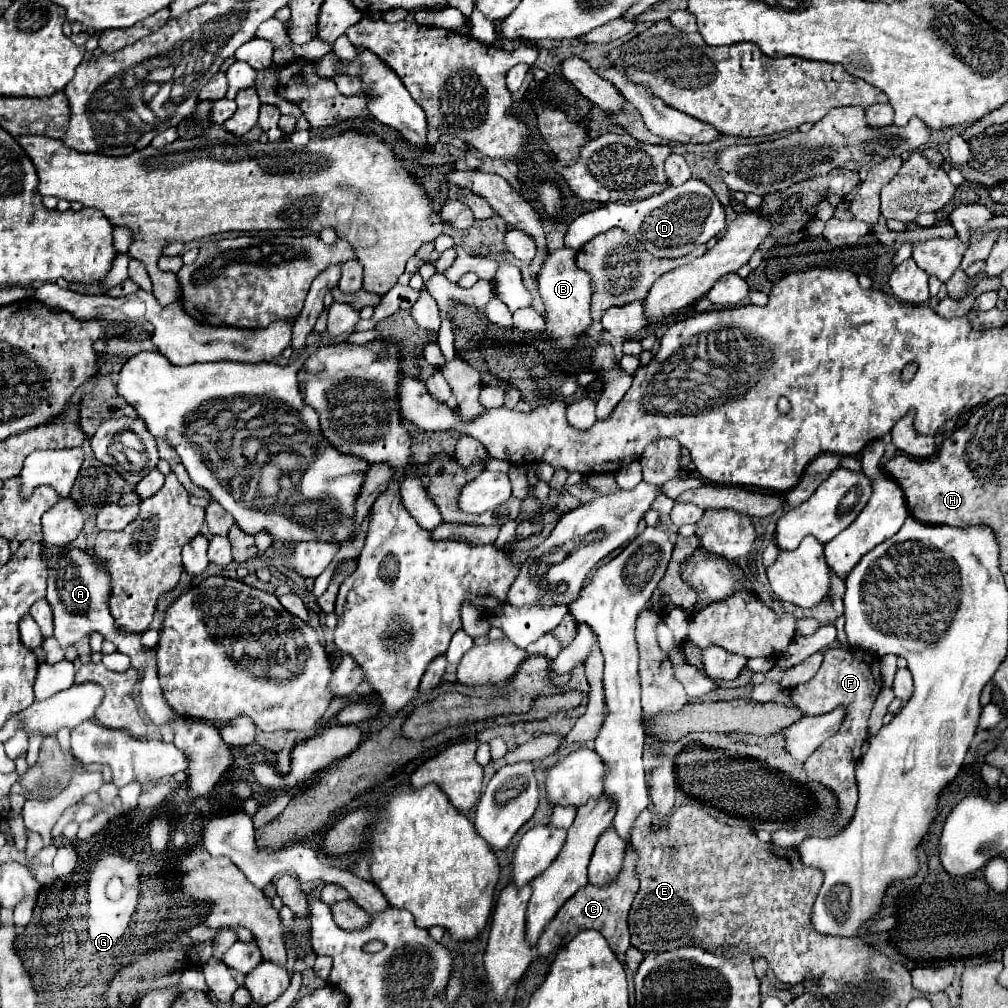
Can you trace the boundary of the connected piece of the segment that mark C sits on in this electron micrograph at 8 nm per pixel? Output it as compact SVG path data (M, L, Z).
M629 846L627 848L627 854L625 854L625 862L623 862L623 872L619 874L619 878L609 884L609 886L593 886L593 884L587 884L583 886L581 890L577 890L561 908L559 912L555 914L555 918L545 926L543 934L539 936L539 942L537 942L537 952L541 956L547 956L551 954L553 950L565 946L575 934L579 934L581 930L597 930L605 936L605 940L609 942L611 950L621 956L627 952L627 948L631 946L629 944L629 928L627 928L627 914L629 914L629 908L631 908L631 902L639 890L639 876L635 872L637 868L637 862L635 862L637 854L633 852L633 848Z

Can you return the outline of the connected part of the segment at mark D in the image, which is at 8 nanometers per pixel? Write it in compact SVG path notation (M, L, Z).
M691 178L683 186L667 188L651 198L627 204L623 202L605 204L593 212L575 218L567 230L565 246L571 250L579 250L591 238L611 228L621 228L633 234L643 244L643 248L655 258L671 258L671 250L693 248L705 244L713 236L719 236L725 230L725 212L713 190L705 182Z

